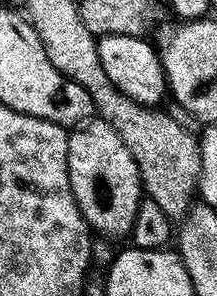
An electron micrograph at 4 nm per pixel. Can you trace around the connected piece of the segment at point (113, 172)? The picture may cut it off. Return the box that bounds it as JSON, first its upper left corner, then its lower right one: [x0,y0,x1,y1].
[67,120,145,239]

